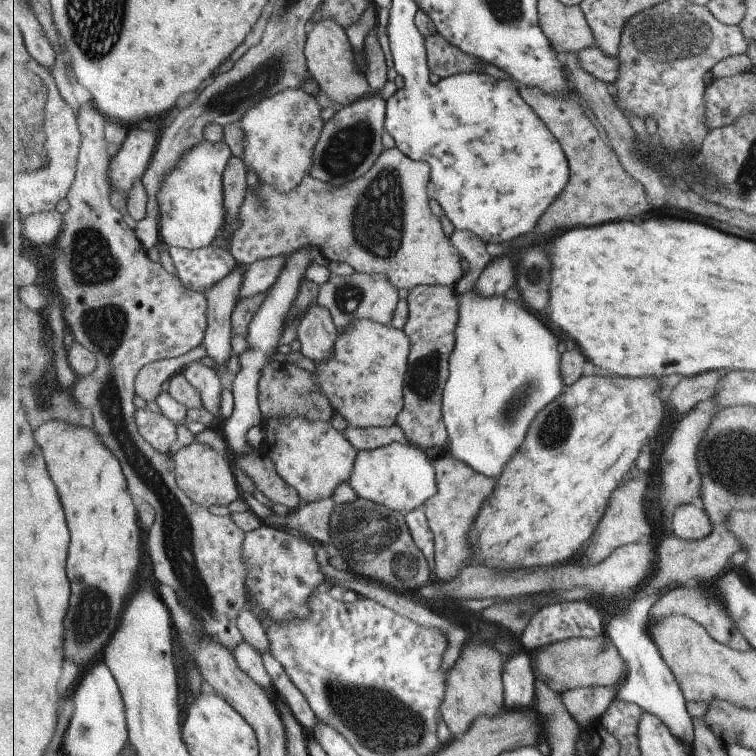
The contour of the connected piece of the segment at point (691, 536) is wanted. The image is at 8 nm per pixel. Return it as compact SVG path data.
M687 503L673 511L672 528L674 535L687 540L699 540L713 532L713 519L706 508L697 508Z

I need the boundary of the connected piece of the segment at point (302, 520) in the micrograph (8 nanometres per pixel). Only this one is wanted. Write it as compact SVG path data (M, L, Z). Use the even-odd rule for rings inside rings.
M329 497L314 503L304 504L301 508L289 512L285 516L271 514L263 519L263 524L278 529L294 528L321 543L331 543L330 520L331 513L336 506L333 498Z

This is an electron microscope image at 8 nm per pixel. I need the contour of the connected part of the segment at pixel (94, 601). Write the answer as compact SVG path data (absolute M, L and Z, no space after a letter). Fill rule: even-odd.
M51 418L35 428L35 438L47 456L47 466L51 468L51 476L55 476L55 484L59 484L59 492L63 492L63 506L73 532L67 566L73 594L71 612L67 612L65 622L64 654L78 667L104 658L106 646L118 631L135 588L135 578L141 568L141 528L135 508L138 500L131 494L122 461L94 427ZM77 612L81 612L79 624Z

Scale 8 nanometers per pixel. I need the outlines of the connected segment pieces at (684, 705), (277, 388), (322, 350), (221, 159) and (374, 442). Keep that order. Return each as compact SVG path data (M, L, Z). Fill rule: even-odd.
M671 582L669 586L665 586L663 590L659 590L655 594L643 595L644 598L633 602L629 606L629 610L623 612L621 616L615 616L613 620L605 620L605 622L609 622L609 626L605 626L605 634L614 641L629 668L629 675L621 684L616 699L637 703L645 712L658 716L679 740L686 745L694 746L695 718L688 711L688 702L674 672L663 658L658 644L649 634L651 607L669 590L681 587L681 585L681 582Z
M271 361L260 378L258 401L265 419L282 417L303 417L310 421L331 420L334 408L325 394L321 392L311 372L281 361Z
M313 303L297 328L301 353L313 361L332 357L338 334L339 328L333 322L331 311L322 304Z
M203 139L188 150L160 184L160 226L158 231L169 247L202 249L211 246L226 220L224 207L224 172L231 160L227 142Z
M395 424L389 428L369 427L359 428L347 426L345 428L346 437L354 444L357 450L375 450L380 446L390 445L394 442L409 444L405 431Z

